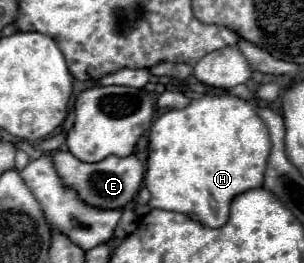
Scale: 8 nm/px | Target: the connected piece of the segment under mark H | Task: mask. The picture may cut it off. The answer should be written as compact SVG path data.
M231 93L201 95L185 109L171 109L153 123L149 133L145 187L151 199L145 207L137 207L137 215L149 209L169 209L219 229L229 221L229 207L237 195L263 187L269 151L269 131L245 99Z

